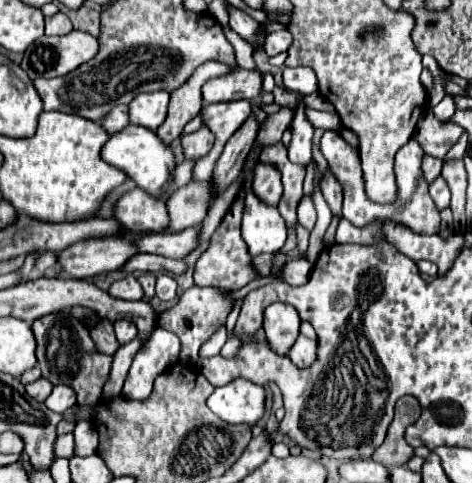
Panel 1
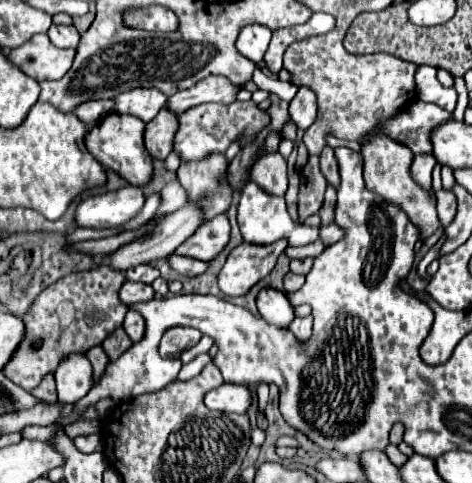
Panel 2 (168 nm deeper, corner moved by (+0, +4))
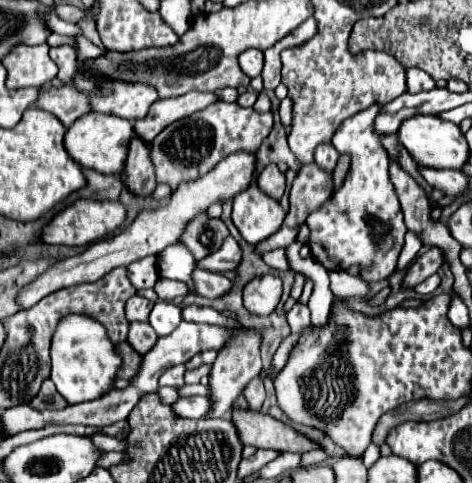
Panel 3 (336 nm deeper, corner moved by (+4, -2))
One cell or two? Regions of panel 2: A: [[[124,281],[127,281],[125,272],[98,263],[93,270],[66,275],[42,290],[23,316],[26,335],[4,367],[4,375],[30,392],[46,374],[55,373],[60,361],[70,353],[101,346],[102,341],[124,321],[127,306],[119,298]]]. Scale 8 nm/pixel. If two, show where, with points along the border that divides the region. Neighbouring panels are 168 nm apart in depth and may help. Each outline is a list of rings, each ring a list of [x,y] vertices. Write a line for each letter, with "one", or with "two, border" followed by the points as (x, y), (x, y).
A: one

